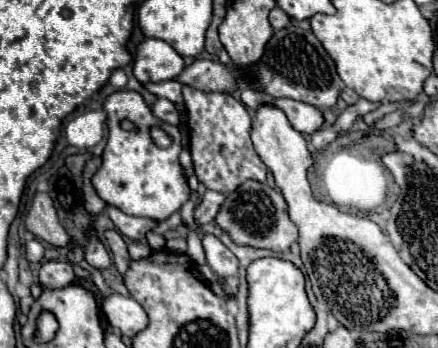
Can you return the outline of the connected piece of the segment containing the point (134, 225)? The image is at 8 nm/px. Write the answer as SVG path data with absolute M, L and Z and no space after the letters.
M107 208L107 212L109 212L111 220L115 222L117 230L119 230L123 236L135 240L135 242L147 242L147 240L145 240L145 234L147 234L151 228L157 226L157 220L153 220L153 218L127 216L127 214L123 214L121 210L115 210L115 208Z

